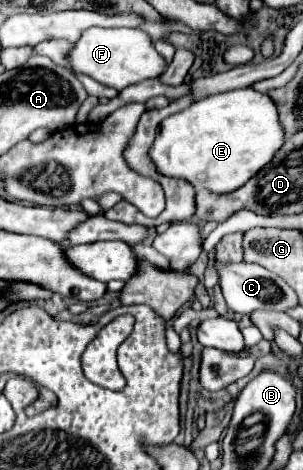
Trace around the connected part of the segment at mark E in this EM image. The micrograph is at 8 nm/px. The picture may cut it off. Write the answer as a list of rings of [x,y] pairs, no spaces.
[[[251,87],[235,89],[195,101],[187,109],[163,119],[149,159],[157,173],[185,179],[211,193],[227,193],[245,185],[283,145],[283,129],[275,103]]]

